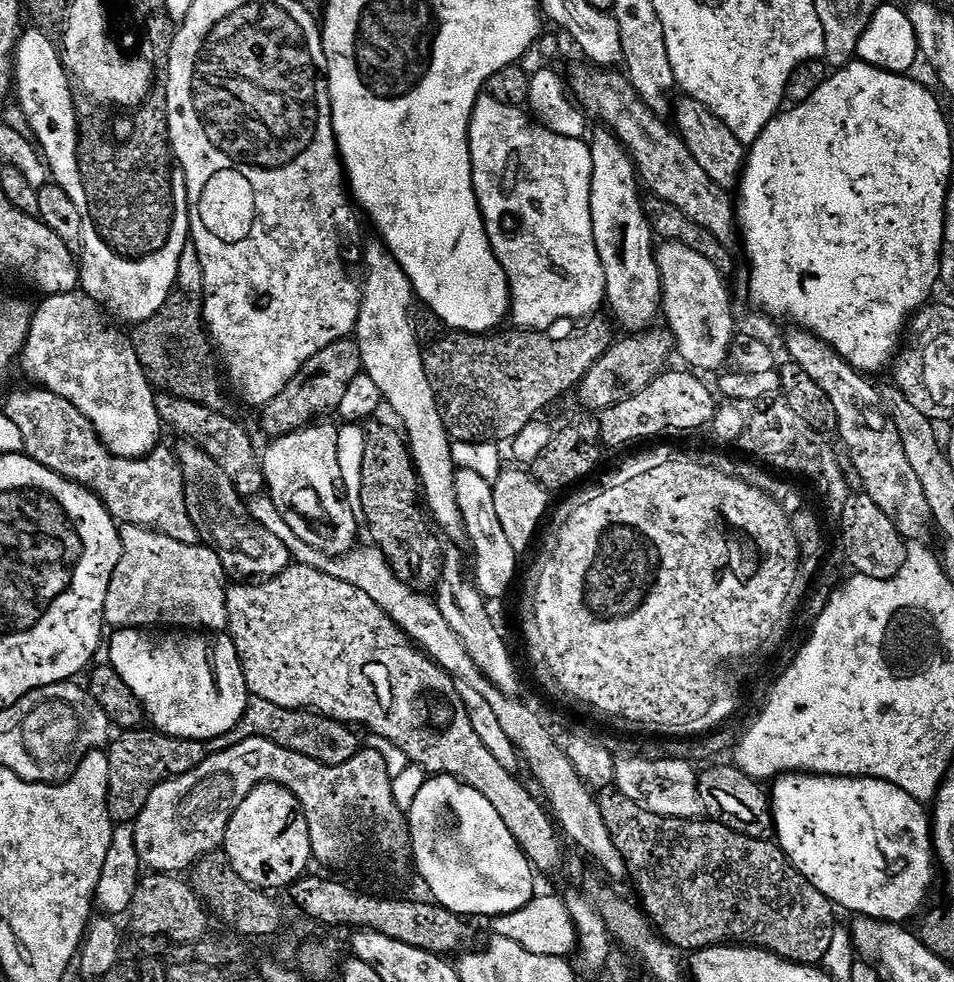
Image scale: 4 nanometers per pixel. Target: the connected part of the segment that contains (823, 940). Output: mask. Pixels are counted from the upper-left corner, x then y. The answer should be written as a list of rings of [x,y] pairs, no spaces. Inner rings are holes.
[[[614,786],[599,789],[595,799],[598,810],[601,811],[602,820],[606,824],[606,830],[609,831],[610,838],[613,839],[618,854],[625,860],[627,875],[630,877],[630,880],[636,883],[636,892],[640,895],[640,900],[638,899],[639,907],[642,909],[644,915],[651,920],[652,927],[660,933],[660,937],[663,938],[666,943],[674,945],[675,948],[679,948],[681,953],[691,954],[699,952],[702,948],[721,945],[723,942],[751,942],[755,947],[763,948],[765,952],[773,952],[774,955],[781,956],[783,960],[790,960],[794,964],[806,964],[809,966],[823,965],[826,953],[828,953],[830,949],[830,942],[833,941],[834,930],[838,925],[838,919],[836,919],[836,912],[838,913],[837,905],[826,899],[826,897],[790,863],[787,854],[780,849],[779,843],[773,842],[771,839],[768,841],[766,840],[767,838],[761,838],[759,836],[738,834],[734,830],[730,830],[730,826],[719,824],[716,820],[709,820],[707,818],[683,820],[681,816],[650,814],[650,810],[642,810],[642,806],[638,806],[638,802],[630,802],[630,798],[626,798],[626,794],[622,794]]]

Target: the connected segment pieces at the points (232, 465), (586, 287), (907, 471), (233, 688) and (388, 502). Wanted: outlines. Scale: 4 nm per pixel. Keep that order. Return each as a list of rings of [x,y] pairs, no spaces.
[[[157,393],[155,409],[161,423],[168,429],[182,435],[183,439],[199,446],[200,449],[230,478],[238,493],[244,498],[254,498],[265,491],[264,471],[260,467],[260,456],[245,428],[227,413],[210,410],[188,399],[178,399],[168,393]]]
[[[487,94],[481,95],[472,111],[472,124],[468,127],[468,145],[472,155],[472,191],[476,194],[476,201],[484,219],[484,229],[492,247],[492,253],[498,258],[502,270],[508,279],[508,294],[510,297],[510,320],[520,330],[548,330],[551,324],[559,320],[583,321],[601,311],[606,297],[606,274],[602,270],[602,258],[598,258],[598,246],[594,246],[594,222],[592,221],[592,160],[591,147],[583,139],[575,140],[560,134],[554,134],[540,123],[534,122],[527,111],[502,106],[502,102],[494,102]]]
[[[795,326],[791,327],[790,330],[786,336],[787,357],[798,364],[832,401],[837,414],[837,437],[840,436],[848,450],[852,466],[864,486],[862,488],[863,493],[872,498],[884,513],[891,515],[896,529],[899,530],[904,539],[917,539],[927,524],[928,526],[930,524],[931,515],[928,502],[924,496],[920,479],[907,459],[900,436],[886,411],[882,409],[879,389],[875,385],[872,386],[863,373],[859,373],[855,368],[849,366],[837,352],[833,351],[828,343],[817,338],[812,332]]]
[[[121,628],[111,635],[112,641],[106,644],[107,659],[144,705],[144,715],[150,724],[152,720],[151,727],[155,731],[189,742],[203,742],[226,735],[243,718],[250,703],[250,693],[231,635],[185,634],[180,630],[153,634],[138,628]]]
[[[369,423],[364,428],[364,449],[362,450],[362,510],[359,515],[368,523],[368,532],[372,535],[371,543],[375,545],[388,560],[393,573],[404,584],[428,590],[438,580],[438,552],[432,545],[430,537],[424,533],[424,524],[420,521],[418,504],[418,477],[408,451],[405,437],[388,424]]]

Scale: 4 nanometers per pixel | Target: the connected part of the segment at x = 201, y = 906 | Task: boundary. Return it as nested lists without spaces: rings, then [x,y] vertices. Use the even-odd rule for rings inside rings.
[[[148,874],[140,880],[134,894],[130,917],[137,937],[160,936],[180,944],[192,944],[209,935],[210,912],[199,892],[187,879],[176,874]]]

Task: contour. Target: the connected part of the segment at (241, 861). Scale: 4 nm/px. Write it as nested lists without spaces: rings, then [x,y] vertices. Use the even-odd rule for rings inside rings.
[[[259,784],[242,798],[242,806],[234,810],[222,851],[230,858],[234,870],[238,870],[238,878],[247,884],[261,890],[291,889],[309,871],[308,863],[314,860],[302,802],[280,784]]]

